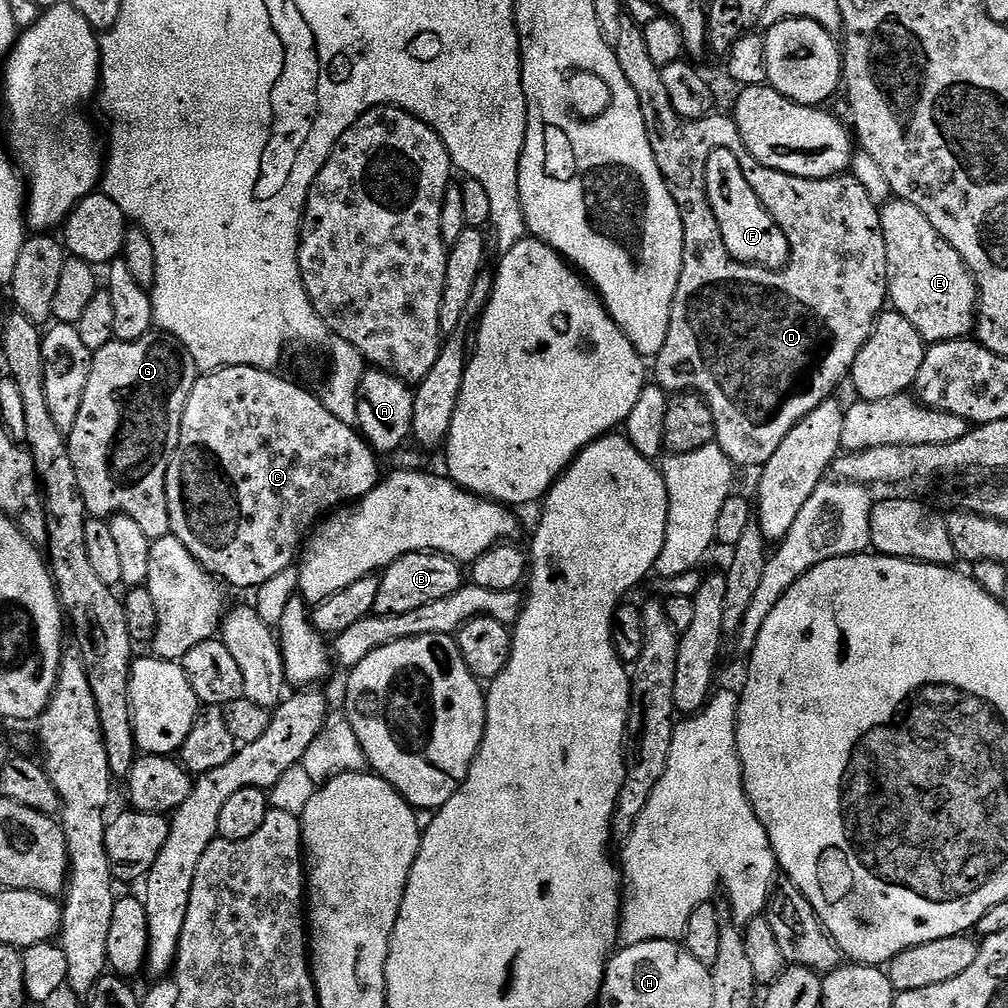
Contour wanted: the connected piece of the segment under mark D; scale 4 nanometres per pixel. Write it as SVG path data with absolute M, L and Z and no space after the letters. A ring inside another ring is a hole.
M625 18L622 22L622 31L618 37L618 42L615 44L616 57L618 58L618 66L622 66L622 74L626 74L626 82L630 82L630 86L634 86L634 94L638 94L640 99L640 105L642 106L642 118L646 118L646 130L648 131L648 137L650 138L650 146L654 150L654 158L658 162L658 170L662 170L662 178L666 182L666 186L670 190L670 194L674 198L674 202L679 208L679 214L682 218L683 224L683 268L682 274L679 276L678 290L674 294L674 306L672 307L672 313L670 314L670 330L662 338L664 344L660 348L660 353L656 356L656 376L654 376L655 383L659 384L665 392L669 394L675 394L677 392L696 392L699 396L702 396L704 400L710 406L710 410L714 414L714 422L716 423L716 443L720 445L720 449L732 459L733 465L740 466L745 464L748 468L753 470L759 469L766 462L770 462L770 458L774 458L774 453L777 452L778 446L782 446L782 442L786 438L786 434L790 434L790 430L794 430L794 426L798 422L802 422L802 418L806 418L806 414L810 414L810 410L814 410L824 400L829 399L833 395L832 392L840 383L849 379L852 367L854 366L858 354L862 350L862 346L866 342L866 338L870 338L872 333L872 327L876 325L876 318L881 312L885 311L886 301L888 300L888 263L886 262L886 242L884 241L884 231L882 230L882 222L880 221L880 208L877 204L872 201L870 194L866 194L866 186L862 186L862 182L858 182L855 176L851 174L841 174L838 176L831 176L825 180L811 180L810 178L798 178L796 175L784 174L782 171L776 171L772 167L763 166L762 162L758 162L752 154L750 154L747 146L744 144L744 138L741 135L741 131L738 130L737 122L735 117L731 115L720 116L721 114L713 114L702 118L701 120L684 120L680 117L674 109L670 106L670 98L666 94L666 86L662 82L662 74L660 68L654 66L654 61L650 58L648 47L646 47L646 38L644 37L644 30L640 28L631 19ZM716 148L724 148L734 153L735 157L738 158L738 162L741 163L742 174L746 177L746 182L749 182L750 186L753 187L754 192L757 194L759 200L764 206L766 206L768 213L778 222L780 229L786 234L788 245L792 251L792 256L788 259L788 264L785 268L779 270L773 270L771 268L758 268L754 264L746 264L738 262L732 255L726 250L725 243L722 240L722 232L718 227L718 220L714 215L713 207L710 206L709 195L706 193L706 162L709 161L710 154Z

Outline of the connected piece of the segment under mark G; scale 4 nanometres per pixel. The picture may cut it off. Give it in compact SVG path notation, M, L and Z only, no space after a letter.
M153 330L134 342L114 338L102 346L102 350L93 352L90 382L86 382L86 394L82 394L82 410L78 410L72 431L67 433L70 462L74 462L74 474L78 474L78 488L82 490L82 502L89 517L129 516L142 526L151 541L171 533L166 474L172 456L178 450L182 414L190 390L196 385L197 375L198 369L187 346L159 330Z

